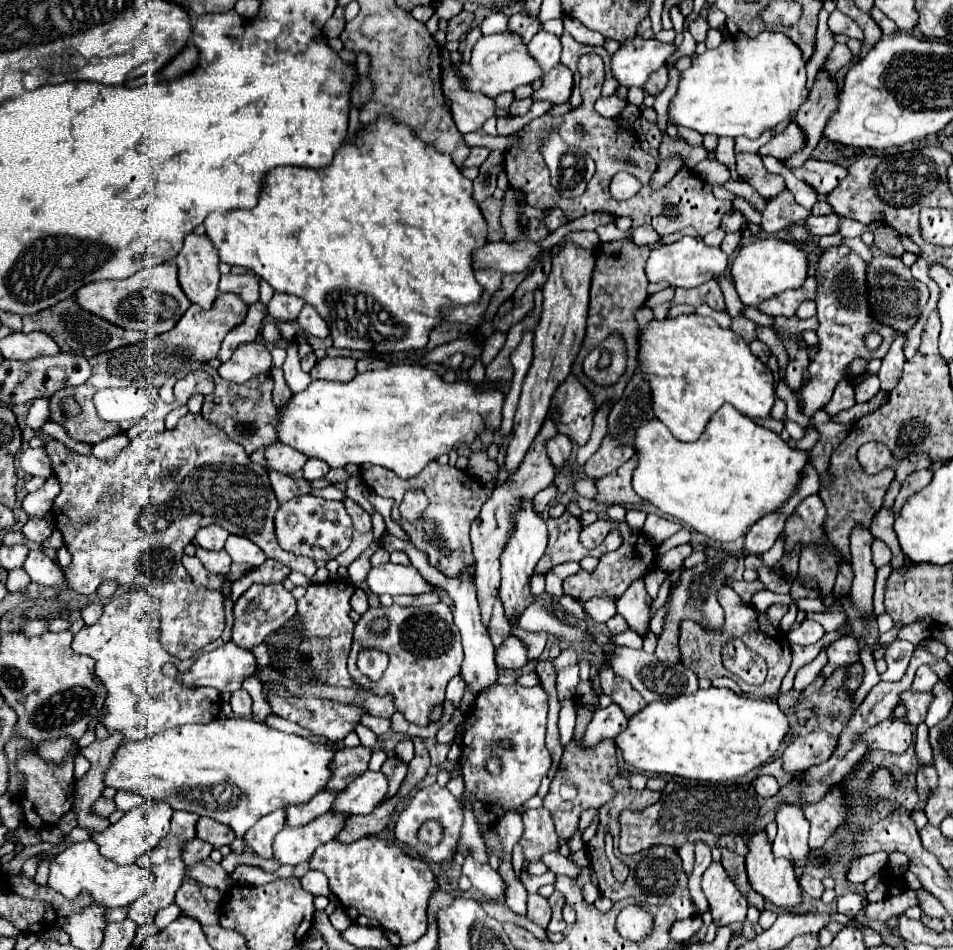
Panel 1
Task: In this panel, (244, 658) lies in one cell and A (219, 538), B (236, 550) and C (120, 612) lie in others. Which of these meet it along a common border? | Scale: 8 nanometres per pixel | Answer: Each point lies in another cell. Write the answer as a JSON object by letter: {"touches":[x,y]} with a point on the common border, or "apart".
{"A":"apart","B":"apart","C":{"touches":[198,687]}}

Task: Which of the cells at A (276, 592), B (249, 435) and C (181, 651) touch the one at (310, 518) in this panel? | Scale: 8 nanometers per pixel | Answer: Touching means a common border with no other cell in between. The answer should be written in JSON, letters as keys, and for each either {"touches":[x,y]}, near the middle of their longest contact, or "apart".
{"A":"apart","B":"apart","C":{"touches":[279,544]}}

